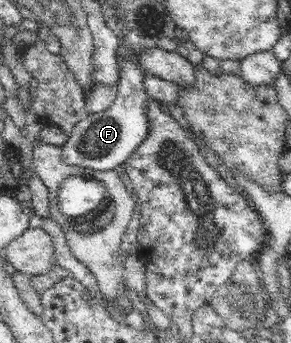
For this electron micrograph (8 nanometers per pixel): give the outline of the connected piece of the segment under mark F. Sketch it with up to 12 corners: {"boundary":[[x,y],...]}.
{"boundary":[[118,55],[111,108],[79,122],[63,161],[113,170],[150,132],[146,74]]}

